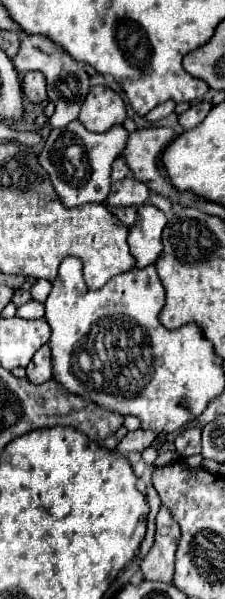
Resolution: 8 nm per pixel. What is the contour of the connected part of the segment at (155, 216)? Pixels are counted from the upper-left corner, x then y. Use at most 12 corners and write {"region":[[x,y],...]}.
{"region":[[152,203],[138,207],[128,235],[134,269],[162,251],[166,215]]}

